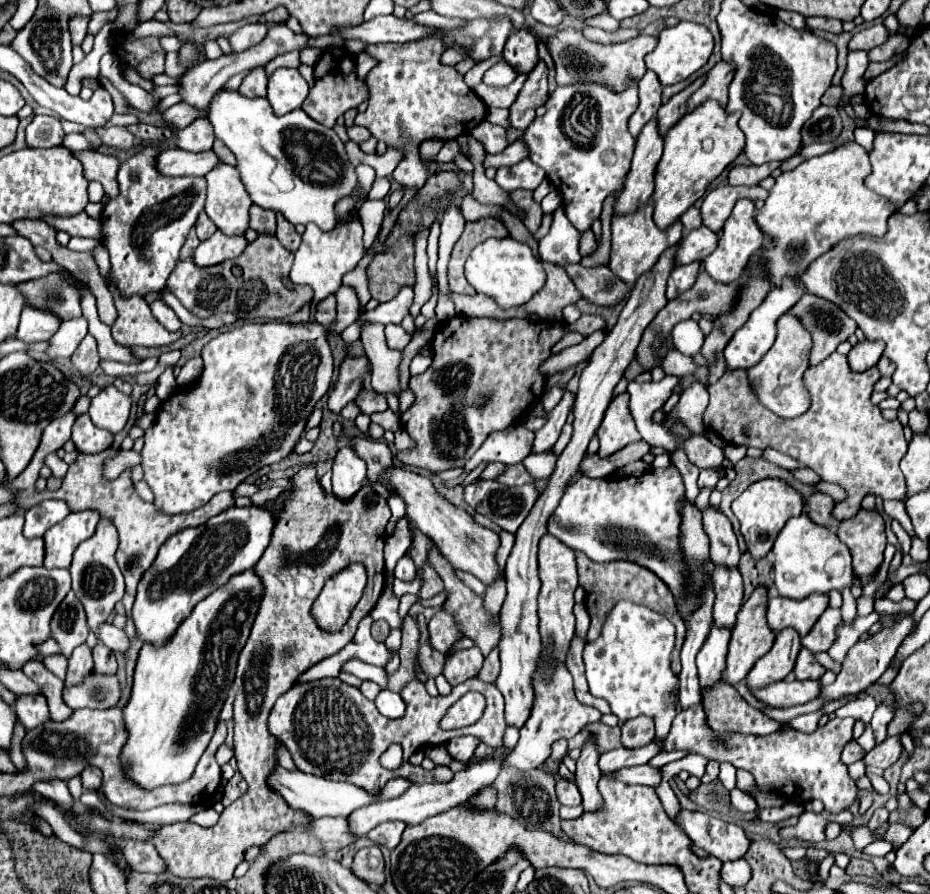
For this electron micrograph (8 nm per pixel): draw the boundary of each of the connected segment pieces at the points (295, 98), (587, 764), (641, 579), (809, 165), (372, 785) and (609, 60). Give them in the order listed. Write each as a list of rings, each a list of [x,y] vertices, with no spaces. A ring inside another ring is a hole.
[[[278,68],[268,80],[268,100],[278,116],[296,110],[308,96],[308,82],[298,68]]]
[[[588,738],[582,746],[582,754],[576,760],[576,784],[580,788],[582,794],[582,804],[584,804],[584,812],[592,812],[594,808],[598,808],[602,804],[600,796],[598,796],[598,780],[602,776],[600,768],[598,768],[598,744],[596,738]]]
[[[576,552],[576,562],[578,562],[578,576],[580,576],[580,584],[586,588],[586,610],[592,618],[590,622],[590,630],[588,630],[588,640],[596,640],[602,632],[602,626],[608,618],[608,612],[620,602],[620,600],[630,600],[634,604],[644,604],[646,608],[666,616],[674,626],[684,626],[684,620],[678,616],[676,610],[676,602],[674,602],[674,594],[670,592],[670,588],[648,568],[636,564],[636,562],[628,562],[628,560],[614,560],[614,562],[606,562],[606,564],[598,564],[592,562],[586,554]]]
[[[850,140],[822,156],[804,160],[798,168],[790,172],[782,172],[776,178],[776,184],[770,190],[766,204],[756,214],[758,226],[768,236],[774,238],[774,246],[762,254],[766,258],[766,272],[770,272],[772,284],[778,286],[784,276],[800,276],[812,260],[828,252],[832,246],[836,246],[844,238],[858,236],[858,234],[864,234],[864,236],[884,236],[886,234],[886,220],[896,208],[888,200],[882,200],[882,196],[870,192],[864,186],[864,178],[868,174],[870,174],[868,152],[858,142]]]
[[[322,678],[322,680],[314,680],[314,682],[302,682],[302,684],[294,684],[288,692],[284,692],[274,708],[272,708],[272,714],[270,714],[270,720],[268,720],[268,728],[274,736],[280,738],[280,742],[286,746],[286,750],[292,754],[298,770],[302,772],[310,772],[310,774],[316,774],[316,776],[330,776],[330,780],[346,780],[346,782],[354,782],[358,784],[360,788],[366,788],[368,792],[378,792],[378,788],[382,788],[382,784],[386,784],[386,780],[394,778],[394,776],[406,776],[418,784],[424,784],[424,782],[444,782],[444,780],[450,780],[452,778],[452,770],[448,766],[436,765],[433,770],[424,770],[422,766],[414,766],[410,764],[410,756],[424,745],[441,745],[450,741],[453,738],[473,735],[486,742],[488,746],[502,746],[502,720],[504,720],[504,698],[500,694],[500,690],[496,688],[496,684],[486,684],[478,678],[470,678],[464,683],[461,683],[452,688],[452,691],[448,696],[430,696],[426,692],[425,684],[420,681],[412,681],[402,689],[400,692],[403,700],[406,700],[406,713],[402,718],[386,718],[378,712],[376,704],[370,702],[366,696],[362,696],[360,688],[356,686],[350,686],[346,682],[342,682],[340,678]],[[470,690],[476,690],[476,692],[482,692],[484,698],[486,698],[486,710],[482,714],[480,720],[476,720],[474,724],[466,726],[460,729],[442,730],[438,728],[438,718],[444,716],[444,712]],[[392,742],[400,742],[402,748],[404,748],[404,762],[400,768],[396,770],[384,770],[378,762],[380,754],[392,744]]]
[[[564,28],[556,36],[550,36],[546,40],[546,44],[548,44],[548,50],[550,50],[554,62],[556,62],[556,82],[560,86],[578,84],[582,80],[594,80],[594,82],[610,84],[614,90],[622,90],[624,80],[628,76],[632,76],[636,80],[640,80],[644,76],[644,72],[646,72],[644,58],[648,52],[654,50],[656,38],[654,36],[638,36],[628,42],[602,46],[602,44],[594,44],[594,42],[586,40],[582,36],[582,32],[578,32],[574,28]]]

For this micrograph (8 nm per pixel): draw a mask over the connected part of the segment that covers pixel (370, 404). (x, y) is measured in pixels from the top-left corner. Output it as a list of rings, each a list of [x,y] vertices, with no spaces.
[[[362,390],[362,392],[358,394],[356,402],[358,402],[358,406],[360,406],[360,410],[362,410],[364,414],[374,414],[374,412],[384,412],[384,410],[388,410],[386,398],[380,396],[380,394],[374,394],[374,392]]]

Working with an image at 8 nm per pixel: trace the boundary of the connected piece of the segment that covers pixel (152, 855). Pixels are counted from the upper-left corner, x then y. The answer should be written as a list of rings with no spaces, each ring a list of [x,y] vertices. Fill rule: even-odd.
[[[126,842],[124,858],[132,870],[138,872],[166,872],[164,858],[152,846],[152,842]]]

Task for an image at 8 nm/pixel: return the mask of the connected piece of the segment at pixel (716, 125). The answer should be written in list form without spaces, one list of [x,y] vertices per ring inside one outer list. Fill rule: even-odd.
[[[706,100],[686,114],[664,136],[664,154],[654,174],[654,222],[660,230],[680,220],[680,216],[706,194],[710,182],[730,166],[744,148],[744,132],[738,126],[738,114],[728,114],[714,100]]]

